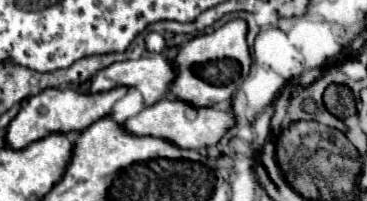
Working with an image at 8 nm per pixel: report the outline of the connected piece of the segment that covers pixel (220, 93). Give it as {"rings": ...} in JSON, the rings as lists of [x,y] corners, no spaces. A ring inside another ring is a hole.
{"rings":[[[236,18],[212,34],[196,36],[186,46],[180,48],[180,54],[174,58],[174,68],[178,78],[172,82],[170,92],[180,100],[196,106],[214,106],[228,104],[232,94],[240,88],[244,78],[250,72],[252,56],[246,42],[248,24],[242,18]]]}

